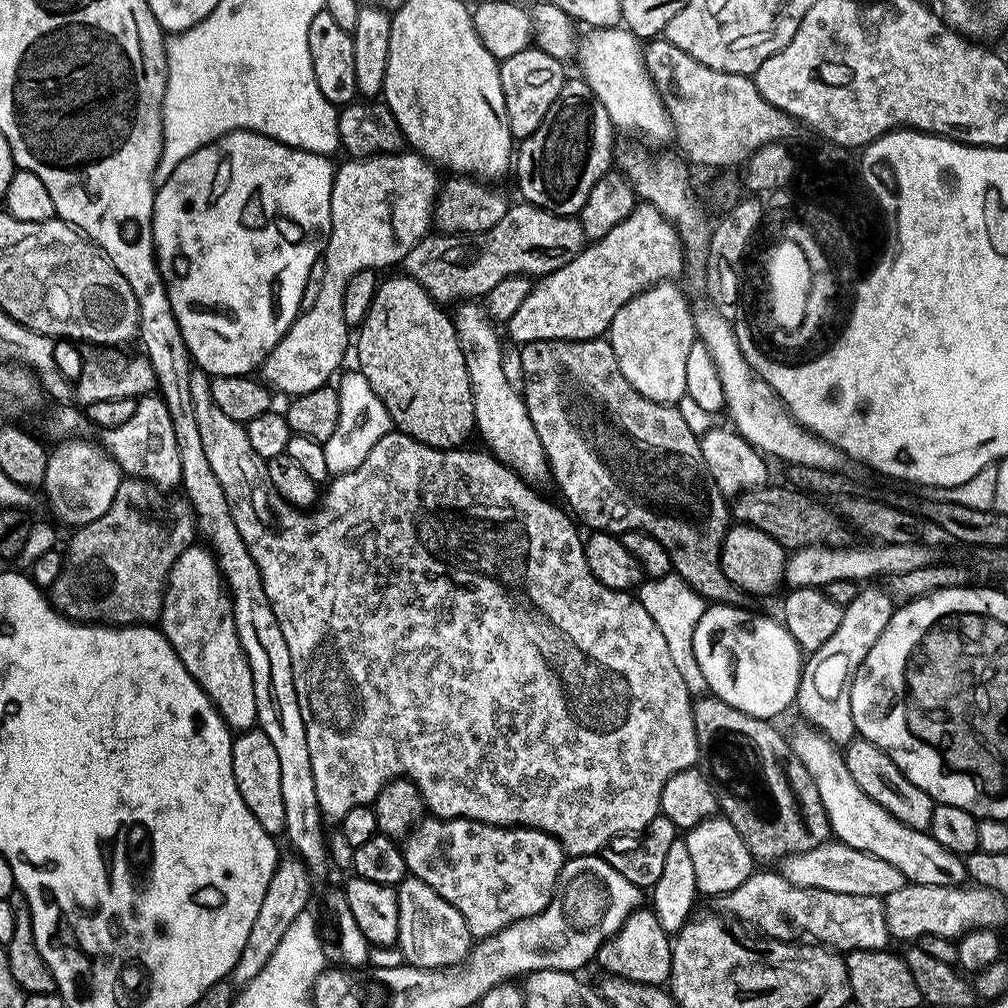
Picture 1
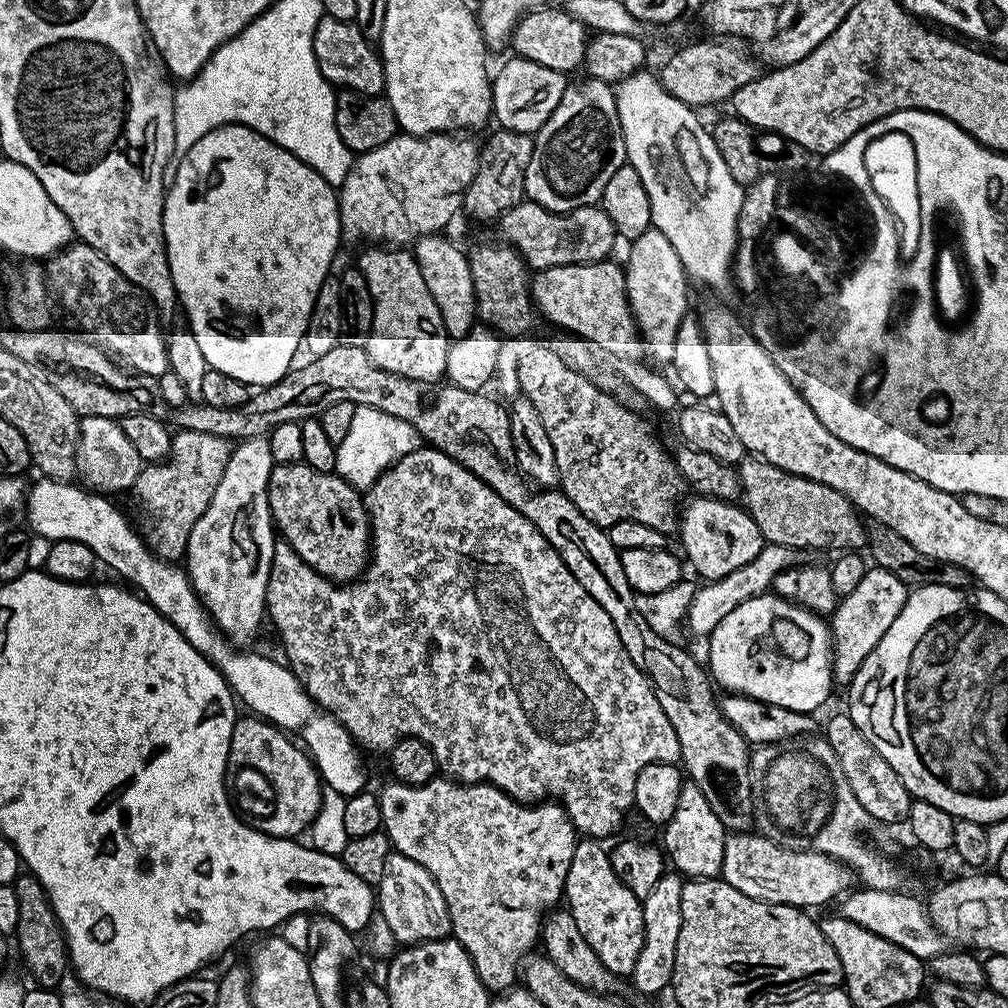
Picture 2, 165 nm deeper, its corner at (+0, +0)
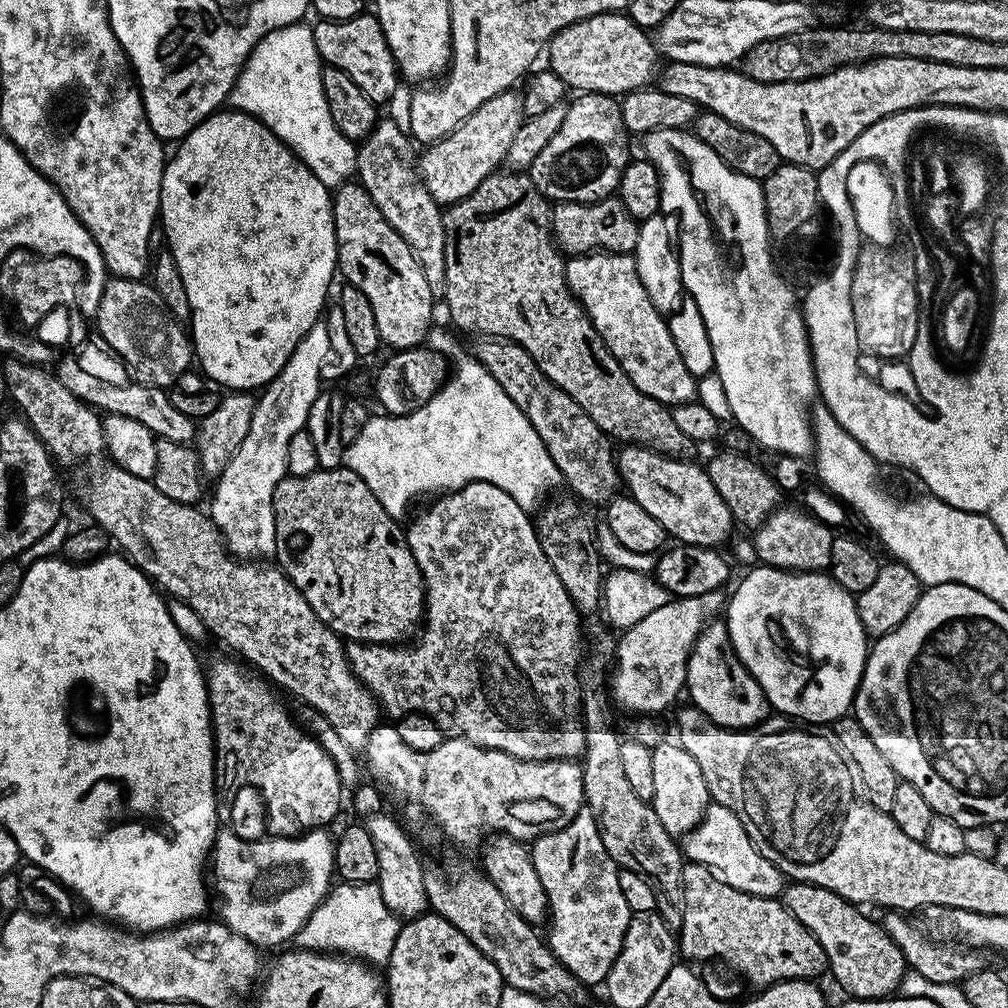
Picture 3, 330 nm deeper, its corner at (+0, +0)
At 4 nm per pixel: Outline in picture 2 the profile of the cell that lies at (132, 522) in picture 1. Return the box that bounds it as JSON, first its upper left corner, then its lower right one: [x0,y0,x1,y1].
[134,430,229,562]

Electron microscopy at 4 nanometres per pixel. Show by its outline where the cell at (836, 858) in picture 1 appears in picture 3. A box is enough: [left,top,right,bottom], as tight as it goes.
[682,803,786,897]

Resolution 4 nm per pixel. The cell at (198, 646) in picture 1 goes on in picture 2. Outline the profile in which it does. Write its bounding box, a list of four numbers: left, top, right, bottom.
[188,436,278,646]

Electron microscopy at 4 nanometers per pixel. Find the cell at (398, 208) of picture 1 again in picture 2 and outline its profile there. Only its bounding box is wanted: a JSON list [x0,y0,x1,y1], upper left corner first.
[338,134,481,246]

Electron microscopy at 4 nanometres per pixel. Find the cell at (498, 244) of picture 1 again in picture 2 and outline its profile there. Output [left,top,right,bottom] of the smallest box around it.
[498,199,618,270]

